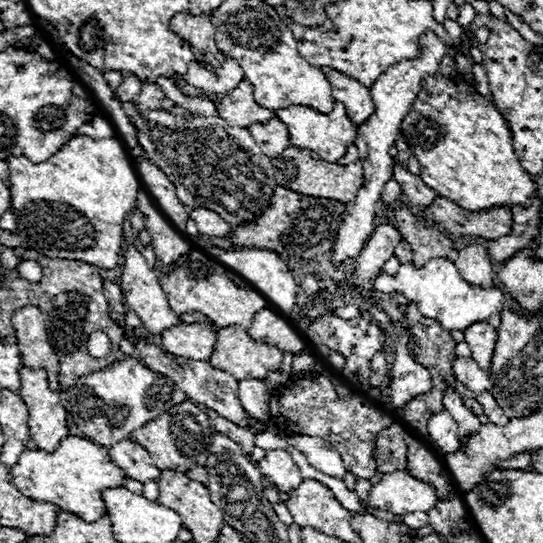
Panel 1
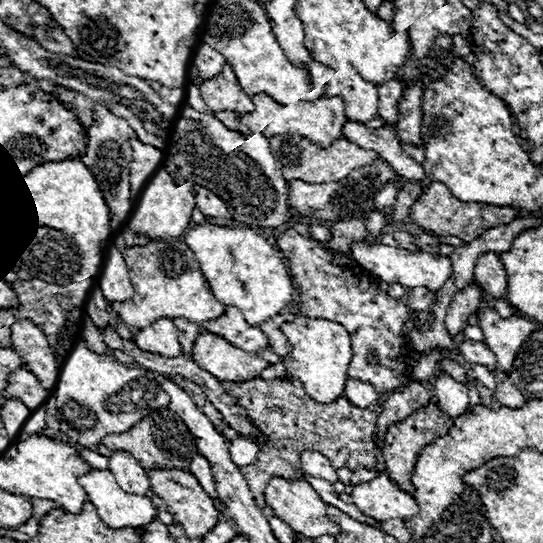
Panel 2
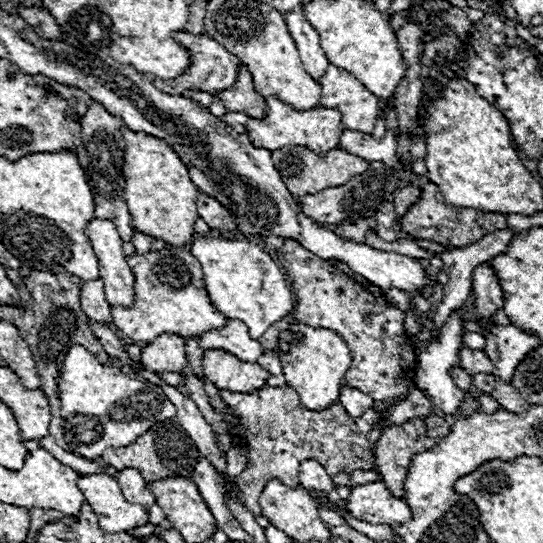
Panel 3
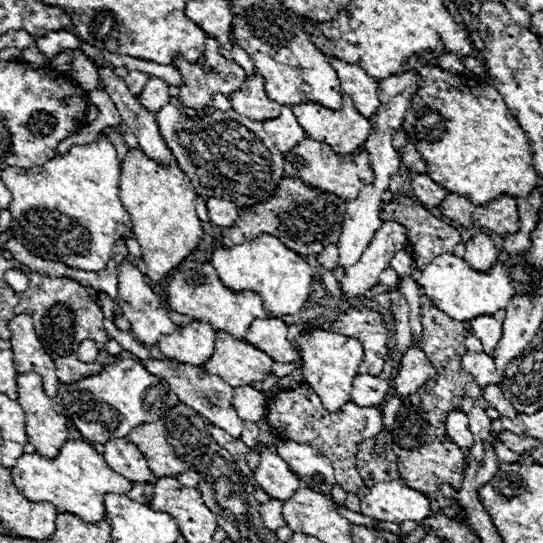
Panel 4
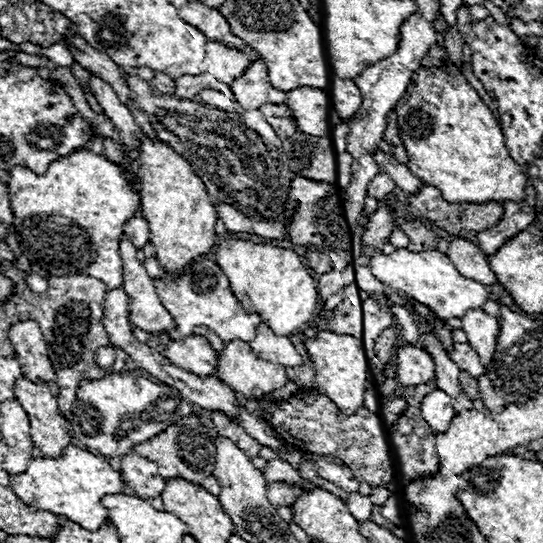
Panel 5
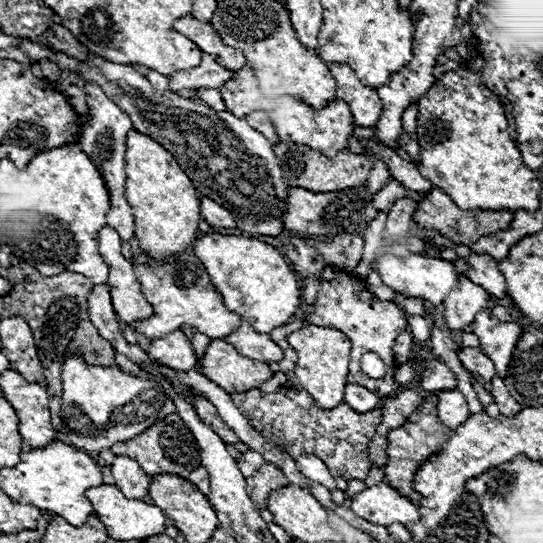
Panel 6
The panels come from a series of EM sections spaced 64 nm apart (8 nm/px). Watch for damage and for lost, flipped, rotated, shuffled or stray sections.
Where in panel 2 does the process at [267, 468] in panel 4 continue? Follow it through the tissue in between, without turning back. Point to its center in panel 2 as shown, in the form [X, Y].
[243, 451]

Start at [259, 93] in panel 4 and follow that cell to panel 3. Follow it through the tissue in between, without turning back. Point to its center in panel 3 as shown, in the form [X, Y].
[242, 98]

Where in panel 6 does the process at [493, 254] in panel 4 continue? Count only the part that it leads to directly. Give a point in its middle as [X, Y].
[483, 270]

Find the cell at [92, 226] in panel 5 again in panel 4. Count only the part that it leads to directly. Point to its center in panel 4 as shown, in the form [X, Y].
[69, 212]

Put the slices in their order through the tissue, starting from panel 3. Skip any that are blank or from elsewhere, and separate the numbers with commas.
3, 2, 6, 5, 1, 4

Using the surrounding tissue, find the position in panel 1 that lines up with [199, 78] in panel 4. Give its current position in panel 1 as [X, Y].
[188, 87]

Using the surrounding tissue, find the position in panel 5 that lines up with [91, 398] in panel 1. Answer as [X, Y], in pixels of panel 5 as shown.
[96, 409]

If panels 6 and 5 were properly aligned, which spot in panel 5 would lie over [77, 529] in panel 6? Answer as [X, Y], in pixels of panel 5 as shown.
[88, 535]

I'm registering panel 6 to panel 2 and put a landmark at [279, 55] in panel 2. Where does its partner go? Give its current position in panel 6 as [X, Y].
[297, 57]

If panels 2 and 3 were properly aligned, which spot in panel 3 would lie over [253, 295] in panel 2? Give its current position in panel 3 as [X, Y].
[259, 306]

